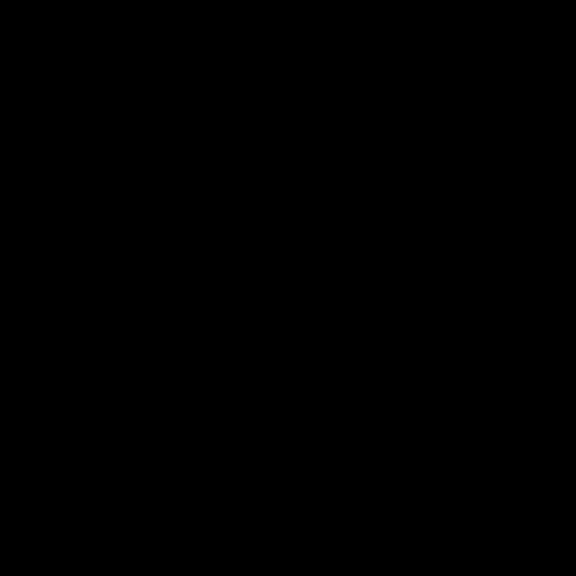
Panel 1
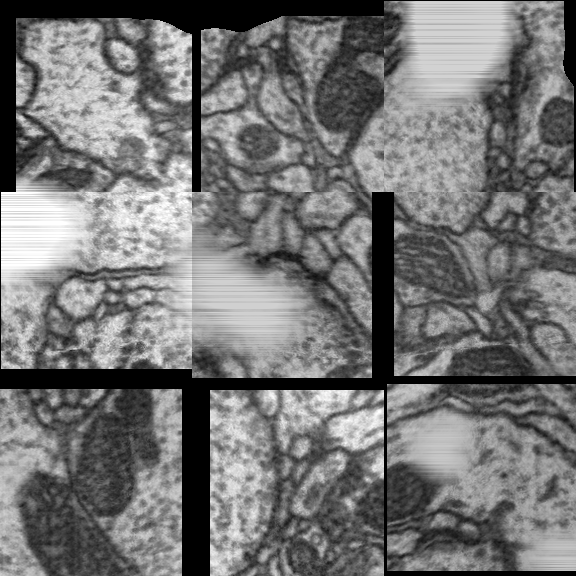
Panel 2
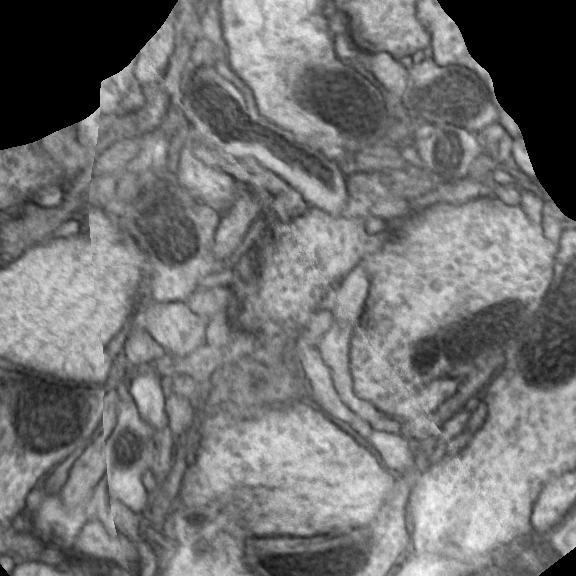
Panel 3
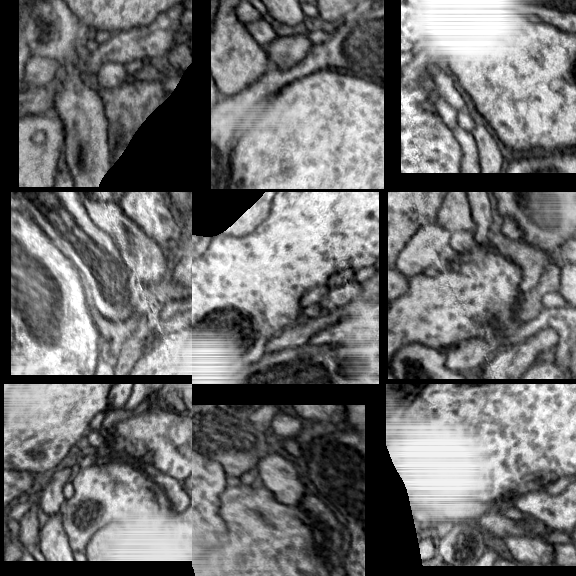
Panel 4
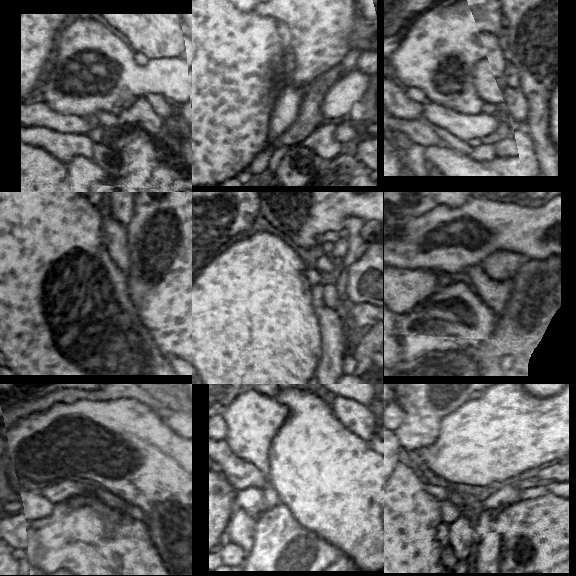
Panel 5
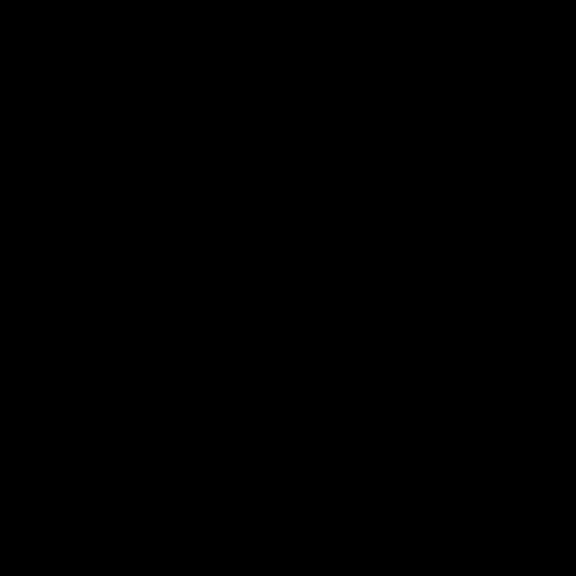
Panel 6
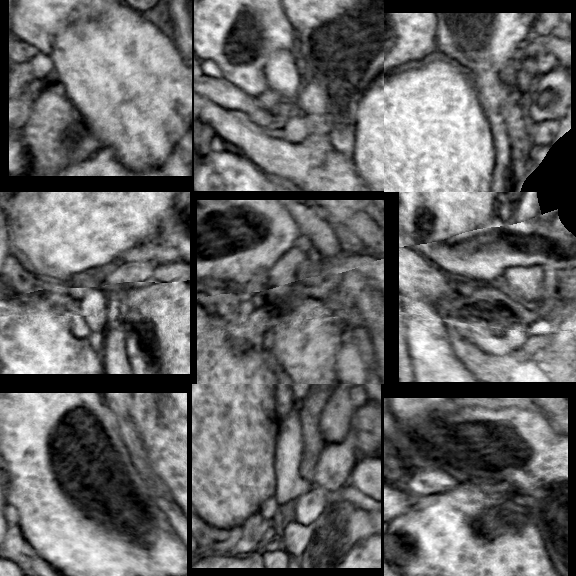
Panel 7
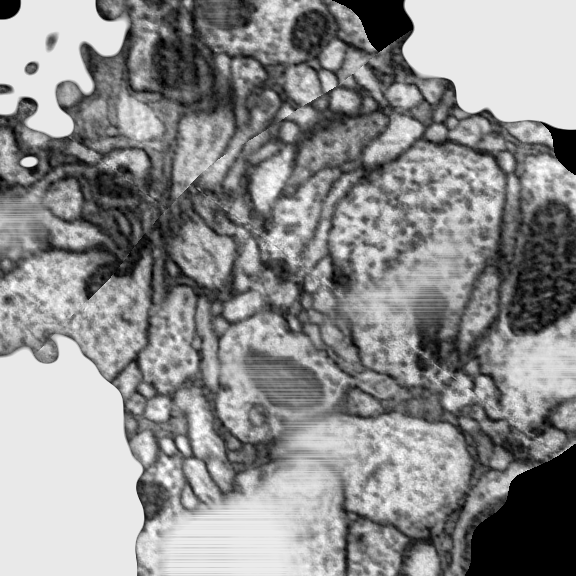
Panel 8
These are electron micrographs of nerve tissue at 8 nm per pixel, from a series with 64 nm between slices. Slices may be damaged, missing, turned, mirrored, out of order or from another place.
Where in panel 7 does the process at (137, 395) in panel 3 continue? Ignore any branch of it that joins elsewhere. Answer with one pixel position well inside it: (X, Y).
(222, 92)

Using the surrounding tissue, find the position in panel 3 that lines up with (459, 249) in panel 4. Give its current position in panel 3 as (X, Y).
(319, 312)

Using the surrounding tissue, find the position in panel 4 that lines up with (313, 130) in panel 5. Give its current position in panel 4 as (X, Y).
(495, 542)

